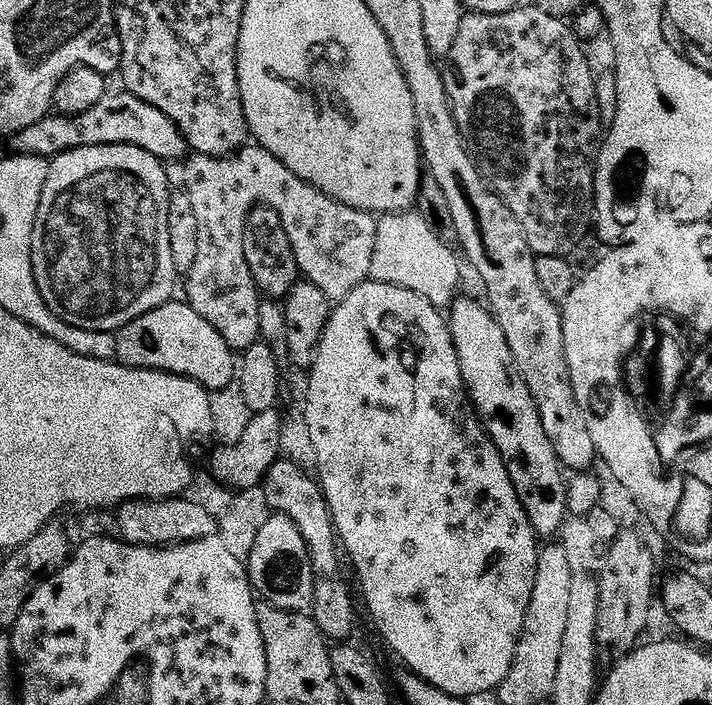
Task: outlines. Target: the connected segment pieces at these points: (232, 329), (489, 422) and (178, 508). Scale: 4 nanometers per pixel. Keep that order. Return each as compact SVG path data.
M245 146L231 154L206 156L192 154L183 161L183 187L190 194L190 203L194 205L194 216L198 221L198 253L194 266L186 274L188 280L187 303L191 304L218 334L234 350L243 350L257 343L260 337L259 321L261 295L250 272L245 258L245 226L248 213L257 206L272 208L282 218L290 246L296 255L303 279L318 286L329 301L339 302L346 299L359 284L365 283L372 275L376 225L373 213L358 212L346 206L341 200L335 200L298 178L274 154L259 146Z
M457 298L450 305L452 341L460 359L464 384L468 387L472 407L484 423L492 445L500 451L514 490L530 518L537 537L552 538L563 526L564 516L569 515L569 485L566 483L566 477L564 478L566 472L556 456L550 438L546 438L538 406L526 382L512 365L512 351L506 342L502 326L498 326L495 316L483 303L481 304L476 300Z
M183 495L168 499L130 499L115 509L116 524L120 527L119 535L125 544L142 544L145 546L171 546L185 544L187 540L201 540L215 536L218 521L207 512L201 504Z

